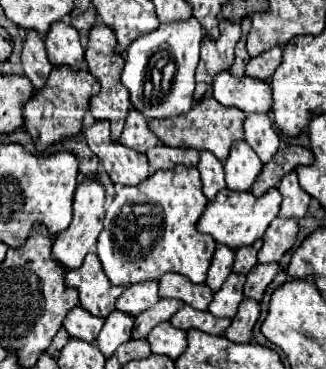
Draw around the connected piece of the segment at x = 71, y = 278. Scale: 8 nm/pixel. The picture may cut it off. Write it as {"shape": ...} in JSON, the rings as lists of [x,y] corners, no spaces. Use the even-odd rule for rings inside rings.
{"shape":[[[88,254],[76,272],[66,272],[66,284],[78,290],[80,306],[98,318],[106,318],[114,310],[118,296],[126,290],[110,284],[94,254]]]}

